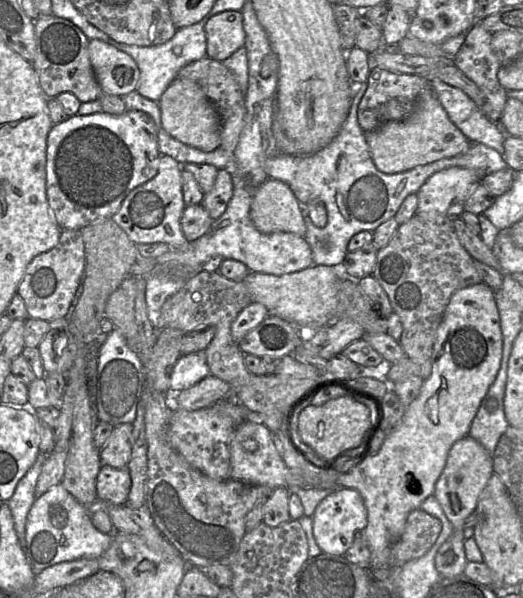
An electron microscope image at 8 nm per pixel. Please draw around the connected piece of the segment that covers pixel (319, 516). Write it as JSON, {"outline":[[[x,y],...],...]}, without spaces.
{"outline":[[[337,488],[327,495],[312,515],[313,535],[321,550],[331,555],[344,555],[355,537],[367,526],[367,509],[361,494],[354,488]]]}

